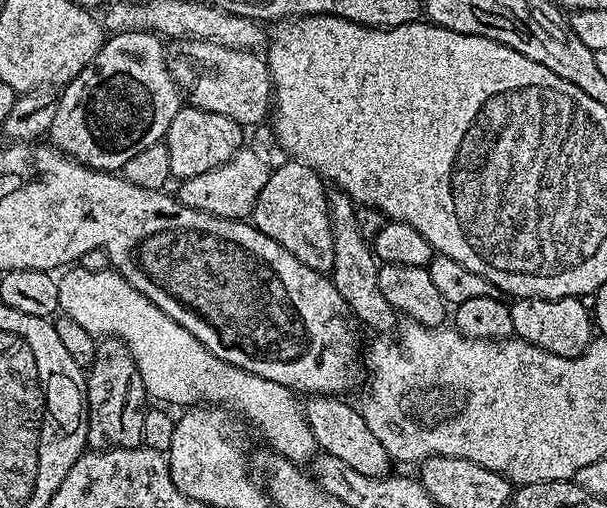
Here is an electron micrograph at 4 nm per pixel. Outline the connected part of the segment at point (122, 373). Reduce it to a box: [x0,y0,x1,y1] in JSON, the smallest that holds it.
[86,338,146,451]

